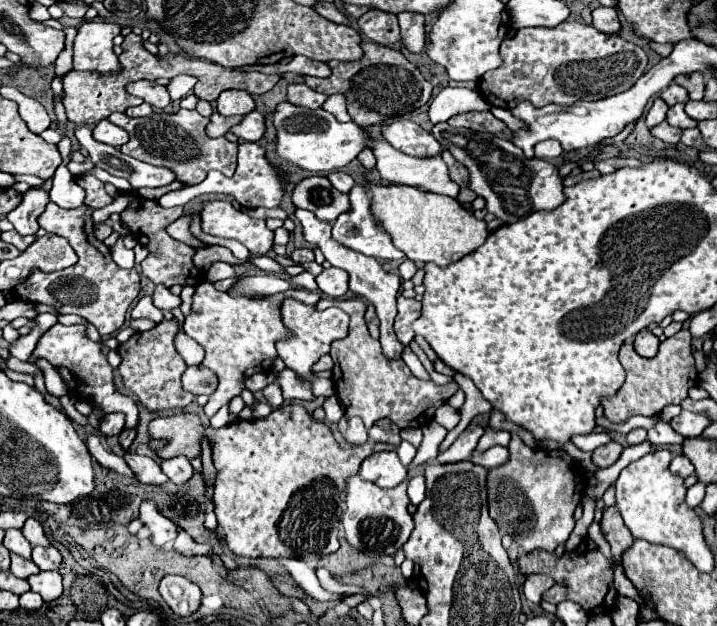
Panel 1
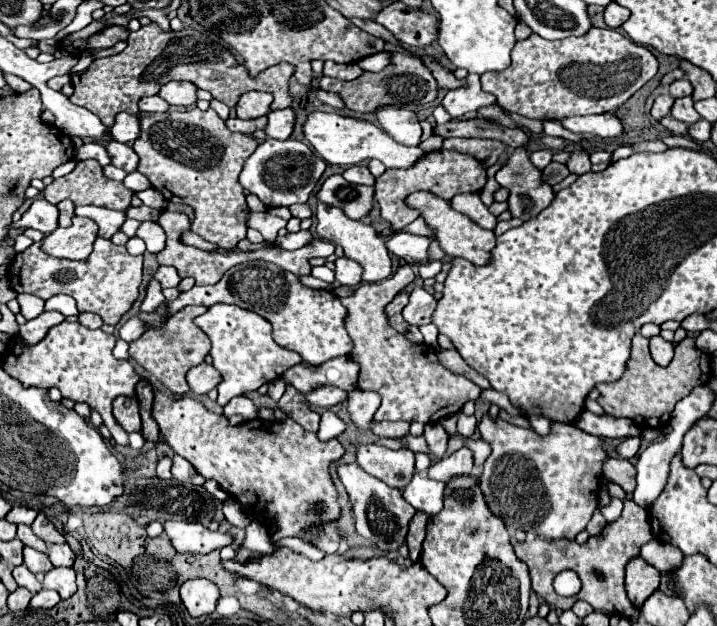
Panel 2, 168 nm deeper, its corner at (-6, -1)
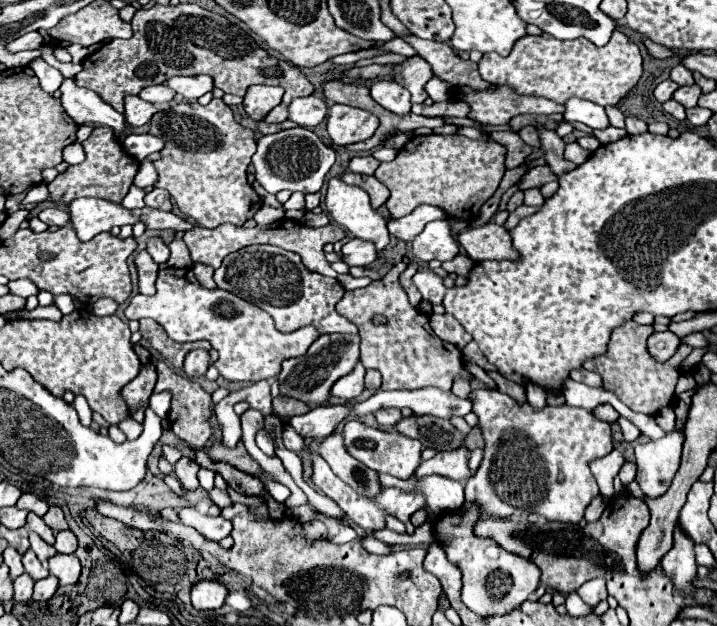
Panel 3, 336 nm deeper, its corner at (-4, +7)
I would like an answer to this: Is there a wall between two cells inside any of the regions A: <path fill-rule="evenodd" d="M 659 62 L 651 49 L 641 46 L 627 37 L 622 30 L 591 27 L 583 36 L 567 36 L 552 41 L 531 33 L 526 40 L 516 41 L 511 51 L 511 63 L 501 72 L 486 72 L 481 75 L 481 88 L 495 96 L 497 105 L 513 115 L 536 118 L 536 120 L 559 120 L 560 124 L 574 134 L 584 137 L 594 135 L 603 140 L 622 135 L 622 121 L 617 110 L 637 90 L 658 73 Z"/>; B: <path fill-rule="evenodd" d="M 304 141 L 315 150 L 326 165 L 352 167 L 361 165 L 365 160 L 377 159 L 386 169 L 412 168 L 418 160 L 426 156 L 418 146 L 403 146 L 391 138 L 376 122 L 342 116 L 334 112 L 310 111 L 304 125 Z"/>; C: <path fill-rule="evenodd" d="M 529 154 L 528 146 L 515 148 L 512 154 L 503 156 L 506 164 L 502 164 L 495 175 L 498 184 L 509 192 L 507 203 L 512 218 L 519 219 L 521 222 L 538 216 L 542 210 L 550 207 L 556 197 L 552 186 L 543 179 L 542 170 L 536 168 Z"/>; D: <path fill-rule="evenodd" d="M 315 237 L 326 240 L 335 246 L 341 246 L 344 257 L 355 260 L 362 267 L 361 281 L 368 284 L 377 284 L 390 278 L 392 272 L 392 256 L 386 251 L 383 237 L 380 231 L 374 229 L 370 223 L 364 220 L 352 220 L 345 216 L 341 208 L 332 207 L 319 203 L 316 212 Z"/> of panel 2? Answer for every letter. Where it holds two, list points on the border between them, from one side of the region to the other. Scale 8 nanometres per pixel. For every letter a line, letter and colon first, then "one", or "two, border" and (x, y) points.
A: two, border (616, 110), (567, 116), (559, 120)
B: one
C: one
D: one

